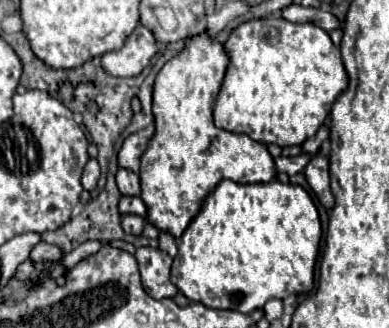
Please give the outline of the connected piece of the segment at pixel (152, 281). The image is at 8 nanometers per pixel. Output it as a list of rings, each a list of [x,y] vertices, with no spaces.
[[[139,247],[135,258],[139,261],[143,285],[151,297],[165,299],[177,295],[177,287],[169,281],[171,257],[165,251],[155,247]]]

